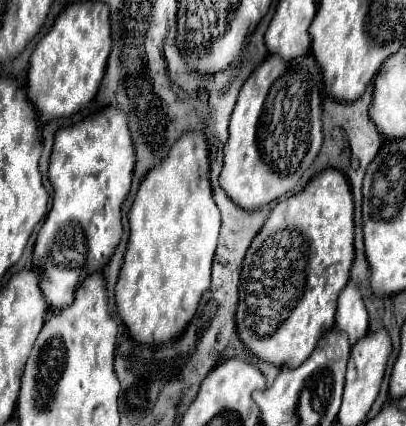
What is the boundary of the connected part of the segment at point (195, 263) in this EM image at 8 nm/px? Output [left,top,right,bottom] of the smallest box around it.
[115,131,221,345]

